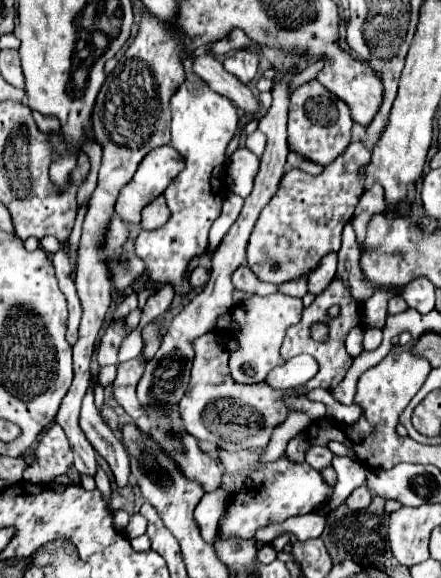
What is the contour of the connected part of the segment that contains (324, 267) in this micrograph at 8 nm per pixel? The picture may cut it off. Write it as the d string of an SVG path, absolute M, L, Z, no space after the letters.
M337 255L323 257L319 267L315 271L311 271L307 277L309 293L313 293L313 295L323 293L329 287L329 283L335 279L335 271L337 271Z

